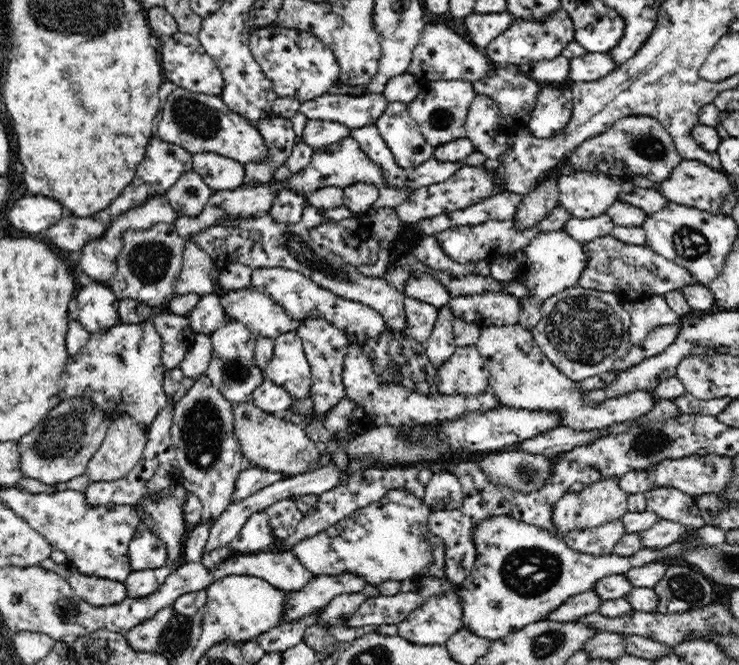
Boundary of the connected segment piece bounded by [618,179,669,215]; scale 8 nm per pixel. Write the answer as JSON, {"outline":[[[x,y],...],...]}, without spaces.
{"outline":[[[627,179],[622,185],[620,194],[618,194],[618,201],[634,204],[648,215],[660,212],[664,206],[668,206],[669,202],[657,185],[644,189],[634,185]]]}

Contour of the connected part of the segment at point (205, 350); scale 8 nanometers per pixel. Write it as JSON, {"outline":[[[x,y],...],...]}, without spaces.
{"outline":[[[195,334],[184,360],[180,363],[180,371],[184,377],[192,379],[207,373],[212,356],[211,338],[208,334]]]}

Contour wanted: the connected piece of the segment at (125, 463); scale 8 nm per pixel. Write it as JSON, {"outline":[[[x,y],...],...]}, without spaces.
{"outline":[[[124,413],[115,418],[106,430],[106,436],[87,464],[86,475],[92,482],[112,482],[126,478],[142,460],[146,433],[140,425]]]}

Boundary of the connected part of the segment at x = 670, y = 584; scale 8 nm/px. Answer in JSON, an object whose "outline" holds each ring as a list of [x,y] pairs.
{"outline":[[[673,565],[668,567],[664,578],[654,586],[658,595],[655,612],[676,614],[710,606],[714,603],[714,590],[711,580],[704,578],[700,572]]]}

